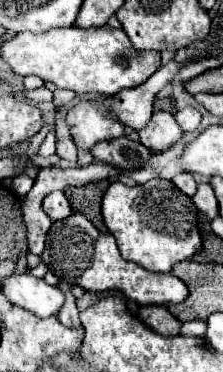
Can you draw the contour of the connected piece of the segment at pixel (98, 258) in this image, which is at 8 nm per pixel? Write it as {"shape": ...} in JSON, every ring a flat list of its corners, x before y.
{"shape":[[70,215,52,223,46,235,46,249,42,261,48,269,70,285,80,285,86,291,122,291,130,301,138,305,166,305,182,303,188,297,188,287,172,273,152,273,132,261,126,261,110,233,100,233,84,215]]}

